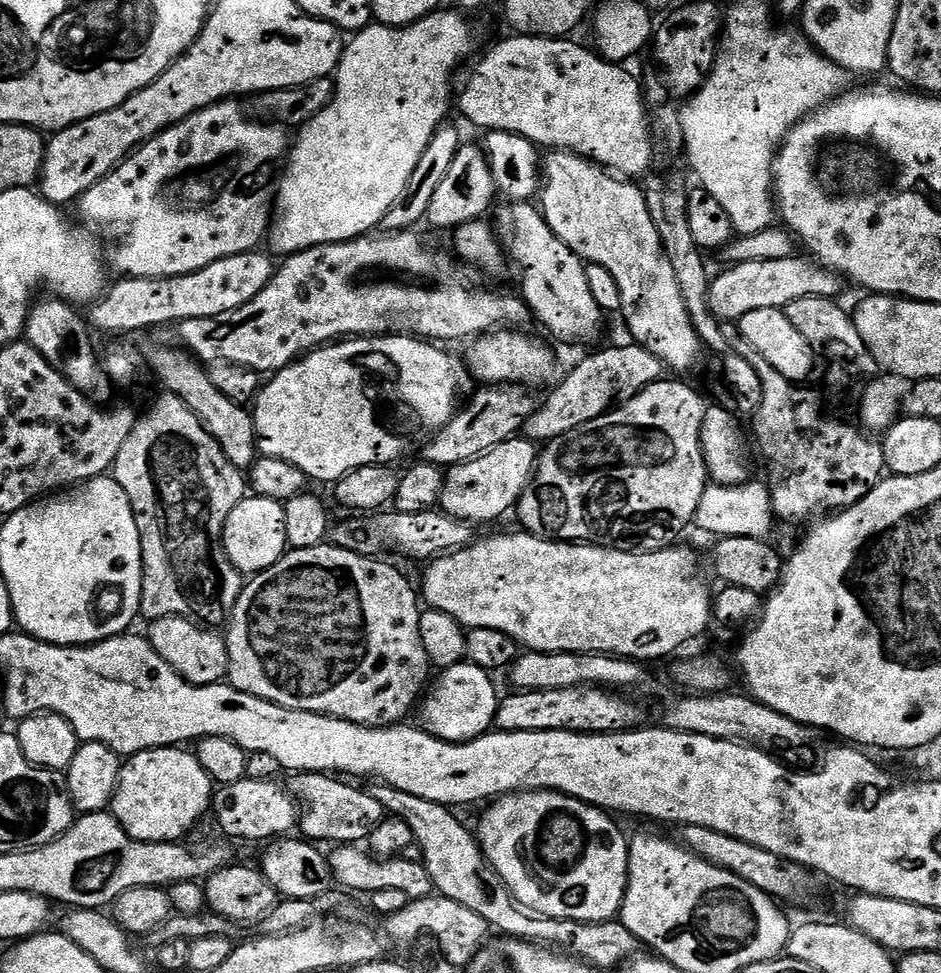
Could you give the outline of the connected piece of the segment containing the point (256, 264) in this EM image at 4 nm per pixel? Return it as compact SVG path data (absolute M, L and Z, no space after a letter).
M253 250L218 258L210 266L202 266L194 274L182 274L174 278L117 279L117 284L107 289L99 300L91 305L90 324L100 332L144 332L147 328L160 328L163 324L178 326L183 320L214 318L246 306L272 281L277 265L264 250Z

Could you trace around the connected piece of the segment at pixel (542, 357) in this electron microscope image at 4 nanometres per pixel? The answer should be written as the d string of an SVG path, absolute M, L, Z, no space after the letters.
M493 330L477 336L467 345L468 368L484 386L522 384L536 390L556 372L556 356L540 340L523 336L520 330Z

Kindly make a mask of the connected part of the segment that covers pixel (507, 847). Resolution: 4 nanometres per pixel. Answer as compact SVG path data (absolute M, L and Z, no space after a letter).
M518 792L510 796L501 796L489 803L480 820L478 839L484 856L490 866L500 875L504 887L516 898L517 904L529 913L537 916L549 916L551 920L573 920L583 924L604 924L607 920L619 917L620 908L624 904L624 895L628 889L628 846L629 837L615 824L613 817L605 809L596 808L593 804L582 802L573 796L561 792Z

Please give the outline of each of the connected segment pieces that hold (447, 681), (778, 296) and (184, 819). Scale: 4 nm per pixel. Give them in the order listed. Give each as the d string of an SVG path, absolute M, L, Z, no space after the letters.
M463 660L443 669L439 675L432 692L421 703L419 727L439 740L452 743L468 743L483 736L495 723L500 701L491 673Z
M793 254L790 258L778 258L778 262L742 262L725 267L723 269L725 272L720 277L715 277L709 286L709 310L720 322L725 322L725 320L738 322L746 314L750 314L750 310L770 310L771 308L784 310L790 302L798 302L798 298L839 297L841 277L831 272L829 268L825 268L823 264L816 263L815 259L801 256Z
M183 747L151 748L145 752L135 752L123 761L120 781L116 794L112 797L110 811L118 818L120 825L130 834L130 838L155 844L171 844L183 841L184 835L205 815L209 815L214 795L214 785L210 774L202 766L195 751L184 752Z

